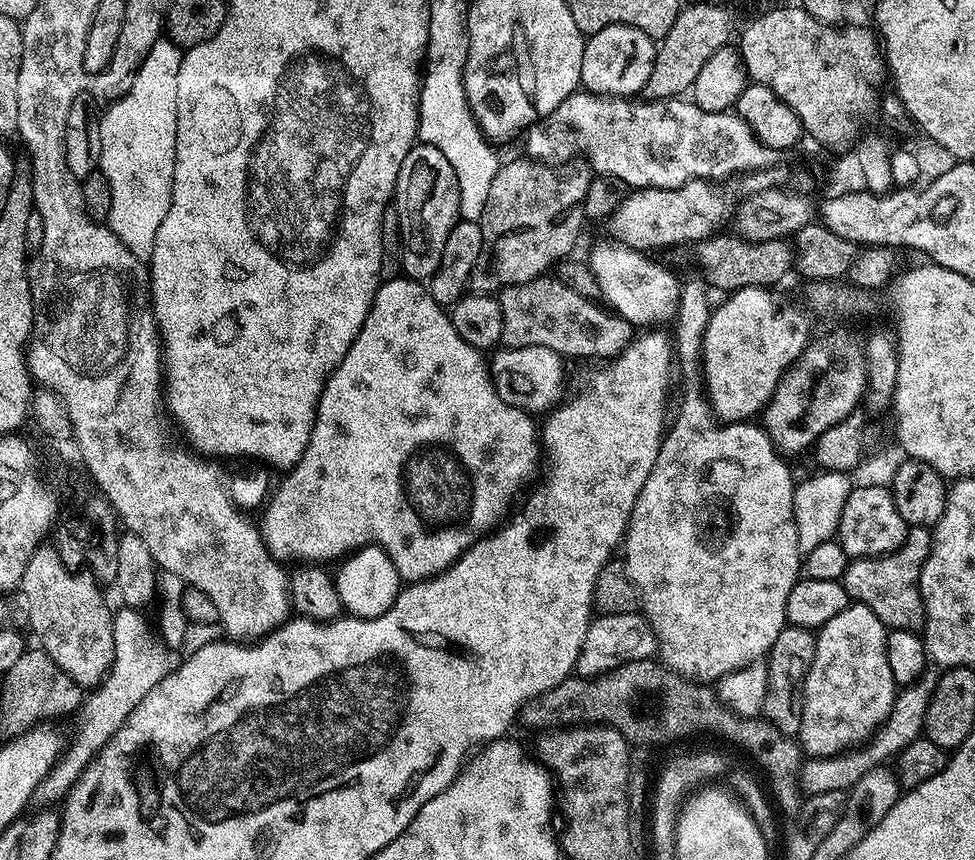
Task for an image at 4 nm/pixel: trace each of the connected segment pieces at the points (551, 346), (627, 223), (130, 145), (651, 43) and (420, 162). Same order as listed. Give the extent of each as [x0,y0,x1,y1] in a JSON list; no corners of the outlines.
[[498,278,634,358],[610,180,734,253],[98,38,183,262],[581,24,657,97],[394,142,461,282]]

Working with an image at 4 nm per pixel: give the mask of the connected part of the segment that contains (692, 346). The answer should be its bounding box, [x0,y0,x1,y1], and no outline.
[622,279,802,682]

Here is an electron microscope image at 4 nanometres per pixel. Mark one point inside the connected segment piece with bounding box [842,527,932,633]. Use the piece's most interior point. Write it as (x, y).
(890, 585)

